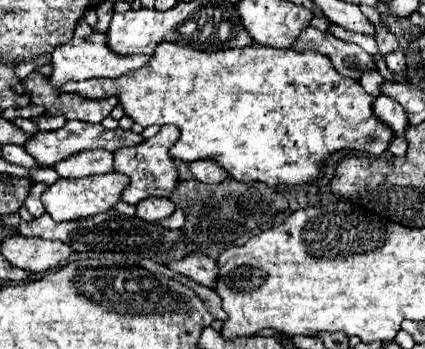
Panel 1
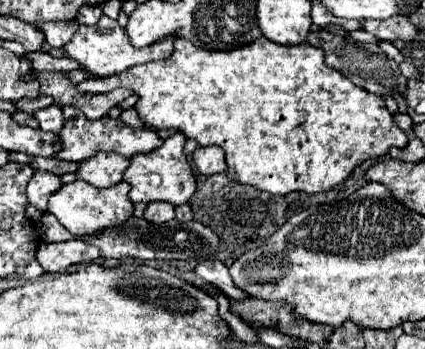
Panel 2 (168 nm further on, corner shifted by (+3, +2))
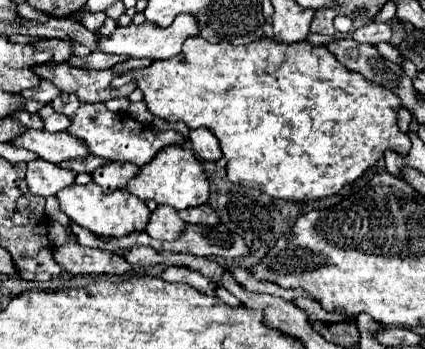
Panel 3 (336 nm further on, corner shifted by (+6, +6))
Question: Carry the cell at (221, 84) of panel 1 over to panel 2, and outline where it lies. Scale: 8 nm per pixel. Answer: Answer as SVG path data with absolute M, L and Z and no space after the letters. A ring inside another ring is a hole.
M260 36L254 44L232 52L210 52L206 48L196 48L184 38L178 38L172 58L146 62L112 78L84 80L78 84L78 90L108 92L118 86L132 88L136 94L140 94L136 110L146 124L152 124L156 129L182 132L176 132L164 140L158 150L150 154L138 154L130 160L124 180L128 180L132 186L128 194L132 202L162 200L170 202L172 206L180 206L194 198L196 176L184 154L186 138L196 140L200 146L216 144L224 148L230 180L254 186L274 196L286 196L290 192L328 192L340 186L362 162L384 156L392 146L404 148L408 142L406 134L396 126L392 114L388 112L384 98L370 94L368 90L344 78L344 74L338 70L326 66L324 52L310 44L280 46Z

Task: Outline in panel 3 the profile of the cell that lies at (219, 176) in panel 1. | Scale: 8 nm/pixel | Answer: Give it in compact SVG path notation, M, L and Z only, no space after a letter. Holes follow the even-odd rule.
M197 128L197 130L191 130L189 134L189 140L191 140L191 148L195 152L195 156L199 160L211 160L211 162L217 162L221 158L221 148L219 148L219 140L215 138L215 134L207 128Z

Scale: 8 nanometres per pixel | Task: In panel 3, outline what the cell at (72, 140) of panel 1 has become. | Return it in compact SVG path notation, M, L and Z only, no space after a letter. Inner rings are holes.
M59 94L51 102L53 110L59 114L65 114L71 120L71 126L67 128L69 134L83 140L91 156L99 156L105 160L121 160L121 162L133 162L137 166L147 164L161 148L169 144L183 144L185 138L173 130L169 132L155 132L151 126L141 124L133 120L131 116L123 116L121 112L109 112L105 104L83 104L73 94Z

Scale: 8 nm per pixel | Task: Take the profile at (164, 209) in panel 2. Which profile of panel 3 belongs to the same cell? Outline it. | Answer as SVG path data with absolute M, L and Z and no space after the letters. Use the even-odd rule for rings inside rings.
M157 206L151 216L145 232L157 240L173 240L181 230L185 228L185 222L177 216L177 210L171 206Z

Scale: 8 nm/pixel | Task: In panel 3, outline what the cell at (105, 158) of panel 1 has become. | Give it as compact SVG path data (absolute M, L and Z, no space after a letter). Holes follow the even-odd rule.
M109 162L91 174L93 182L103 188L103 192L113 192L115 188L125 188L125 184L137 174L139 166L131 162Z

